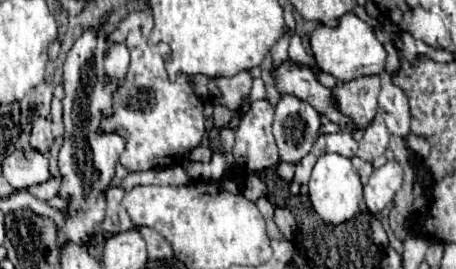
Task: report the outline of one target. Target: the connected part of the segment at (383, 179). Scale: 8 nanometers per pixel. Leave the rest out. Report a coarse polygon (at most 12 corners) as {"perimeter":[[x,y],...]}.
{"perimeter":[[388,161],[364,187],[370,213],[380,213],[402,185],[402,167]]}

